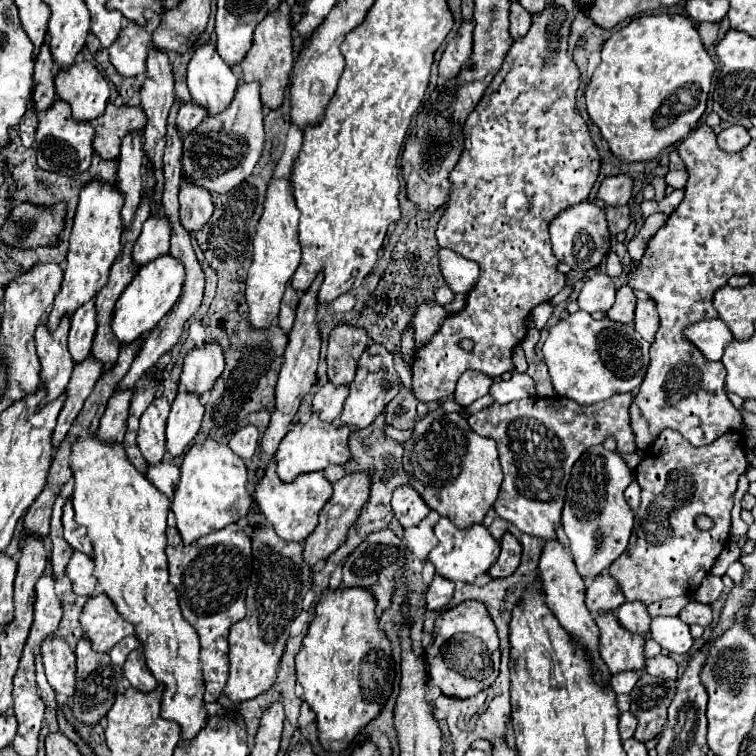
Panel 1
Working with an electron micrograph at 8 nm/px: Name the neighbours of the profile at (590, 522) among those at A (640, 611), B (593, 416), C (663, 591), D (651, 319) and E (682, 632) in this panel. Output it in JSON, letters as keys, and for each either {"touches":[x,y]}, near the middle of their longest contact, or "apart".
{"A":"apart","B":{"touches":[569,478]},"C":{"touches":[628,542]},"D":"apart","E":"apart"}

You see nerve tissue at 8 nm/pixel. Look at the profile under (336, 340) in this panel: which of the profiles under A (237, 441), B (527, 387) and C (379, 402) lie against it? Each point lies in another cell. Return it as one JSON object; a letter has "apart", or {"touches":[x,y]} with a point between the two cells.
{"A":"apart","B":"apart","C":{"touches":[356,364]}}

